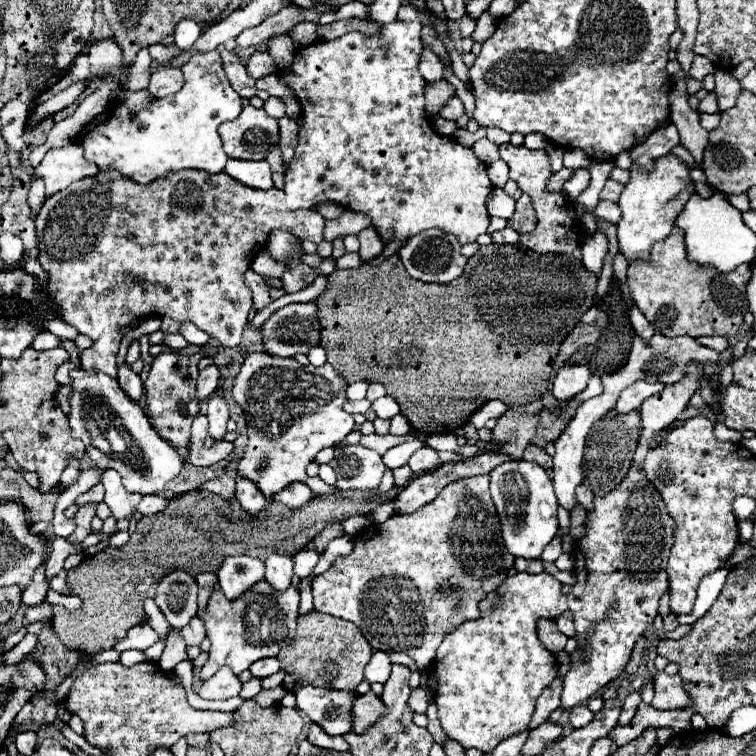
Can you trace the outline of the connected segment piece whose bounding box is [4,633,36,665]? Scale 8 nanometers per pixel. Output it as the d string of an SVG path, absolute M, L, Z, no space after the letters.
M34 633L24 635L24 639L22 639L14 649L10 649L10 651L4 653L4 663L14 665L14 663L22 661L34 647L36 647L36 635L34 635Z

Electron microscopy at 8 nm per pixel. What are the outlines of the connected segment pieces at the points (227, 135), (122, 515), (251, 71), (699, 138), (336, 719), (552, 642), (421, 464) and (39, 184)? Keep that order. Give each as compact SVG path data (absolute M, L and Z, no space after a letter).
M244 107L234 121L218 127L224 151L232 159L260 161L278 145L278 121L266 115L264 109Z
M106 469L102 473L102 481L100 481L106 489L104 501L112 511L114 519L132 519L136 513L136 507L142 499L140 493L128 493L120 481L120 475L114 469Z
M254 51L246 63L246 71L250 77L254 79L260 79L260 77L266 77L270 73L276 73L278 67L276 63L272 61L272 57L266 53L266 51Z
M680 81L670 91L670 121L678 127L680 145L684 145L694 157L696 165L702 163L702 153L708 145L708 131L702 129L698 113L688 105L686 83Z
M302 687L296 691L296 707L302 709L328 735L344 735L352 731L354 691Z
M542 619L540 623L536 623L536 629L538 629L538 639L544 643L544 647L548 651L562 651L568 637L564 633L558 631L556 623L552 619Z
M424 445L424 447L420 447L420 449L410 457L408 465L410 465L410 469L414 471L414 475L424 475L424 473L436 471L436 469L442 465L442 461L440 461L436 449Z
M32 177L30 189L28 189L28 205L32 209L32 217L36 217L36 211L40 211L40 205L44 205L44 181L40 177Z

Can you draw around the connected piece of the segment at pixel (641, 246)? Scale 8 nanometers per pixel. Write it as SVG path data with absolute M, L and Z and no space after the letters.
M664 155L656 161L654 171L642 171L638 167L630 169L630 181L620 195L620 211L622 219L618 227L618 251L628 261L648 261L650 249L656 241L662 241L670 235L674 227L674 219L688 201L692 189L692 179L688 175L688 167L674 155Z

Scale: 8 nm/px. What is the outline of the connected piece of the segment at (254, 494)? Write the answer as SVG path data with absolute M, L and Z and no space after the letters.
M244 477L236 479L236 499L240 501L240 507L252 515L260 513L260 509L264 509L264 505L268 503L258 487Z

